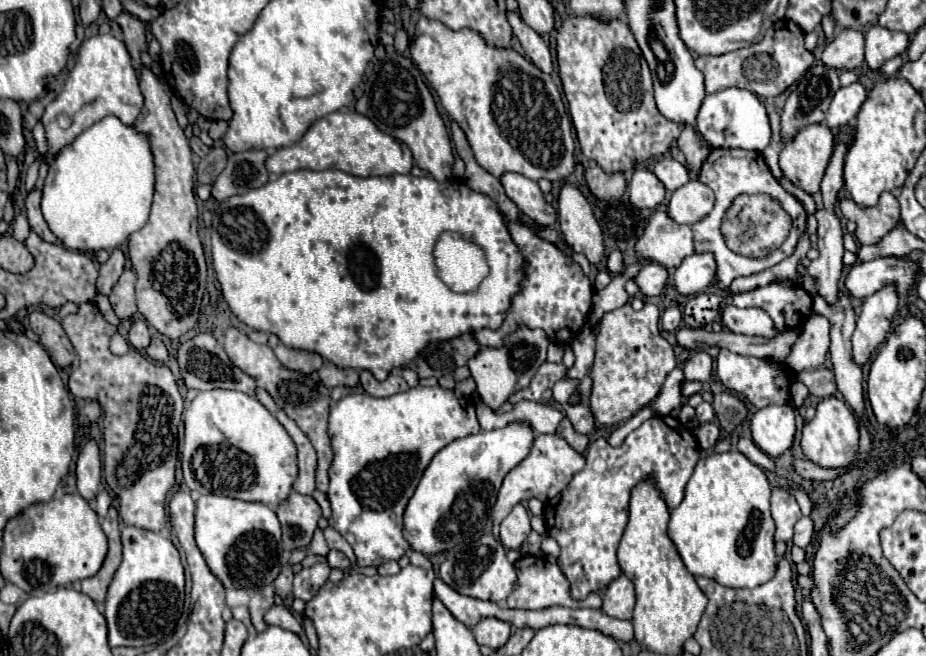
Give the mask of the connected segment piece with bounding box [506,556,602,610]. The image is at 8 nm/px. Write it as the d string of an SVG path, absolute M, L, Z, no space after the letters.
M522 556L514 566L516 566L516 574L518 574L520 586L506 600L506 604L510 608L540 610L540 608L550 608L550 606L566 606L566 608L600 608L602 606L602 598L596 592L592 592L582 602L572 600L570 594L564 590L564 574L560 572L558 564L550 562L546 556Z

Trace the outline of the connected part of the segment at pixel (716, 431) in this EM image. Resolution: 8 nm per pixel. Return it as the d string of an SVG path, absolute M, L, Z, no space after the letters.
M708 422L708 424L700 424L698 430L694 432L698 436L698 444L702 450L710 450L718 438L720 438L720 426L716 422Z

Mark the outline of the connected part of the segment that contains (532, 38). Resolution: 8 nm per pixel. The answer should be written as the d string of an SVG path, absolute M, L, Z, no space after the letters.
M508 12L508 22L512 26L514 36L520 40L526 56L532 60L534 66L538 66L542 72L550 74L552 72L552 58L546 42L542 40L540 34L536 34L532 28L524 24L524 20L516 12Z

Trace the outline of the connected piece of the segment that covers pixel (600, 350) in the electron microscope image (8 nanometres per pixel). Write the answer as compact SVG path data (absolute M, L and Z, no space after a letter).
M646 302L642 310L624 304L622 308L604 314L600 320L596 332L596 358L588 374L594 382L590 408L600 424L618 426L632 418L656 398L666 374L672 370L660 366L660 336L656 336L656 320L660 320L660 310L652 302Z

